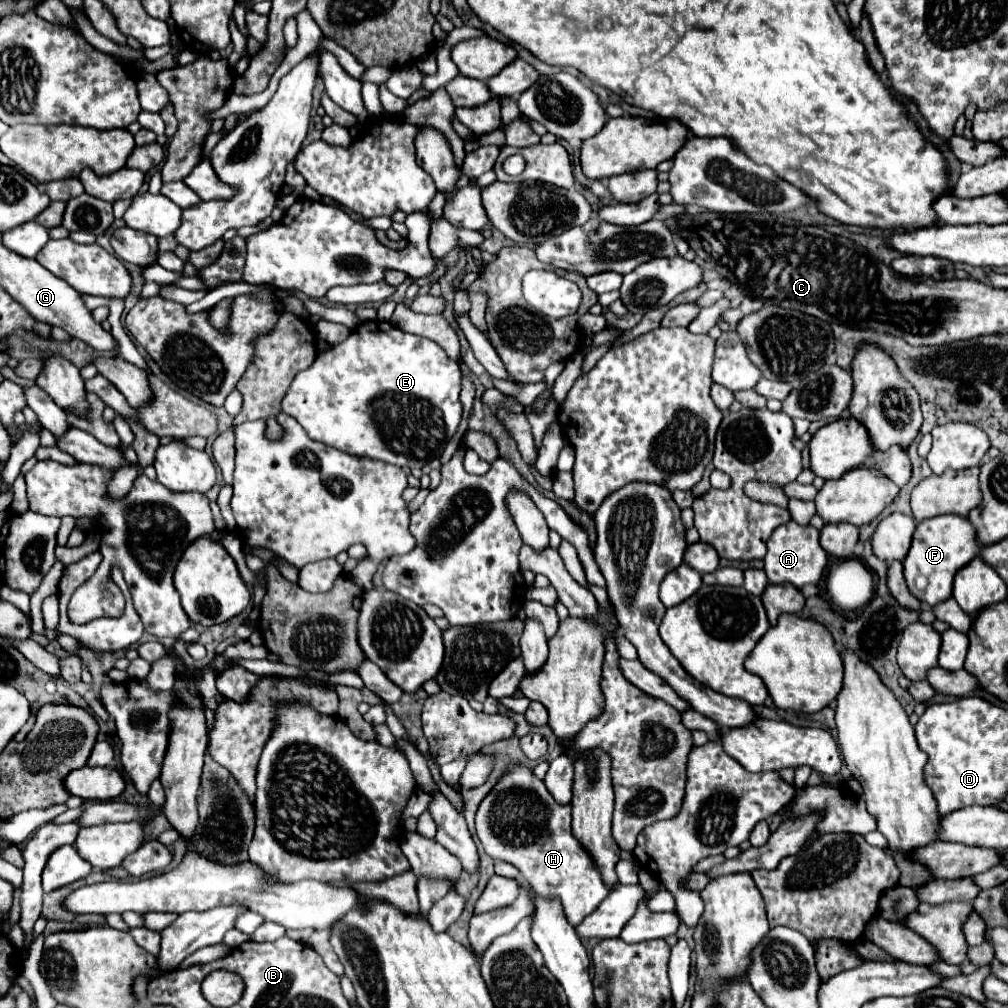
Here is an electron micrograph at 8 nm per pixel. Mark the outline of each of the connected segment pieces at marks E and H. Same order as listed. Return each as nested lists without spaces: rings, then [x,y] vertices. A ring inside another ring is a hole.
[[[363,321],[345,341],[337,343],[327,353],[319,353],[315,363],[293,379],[291,389],[283,399],[283,413],[295,417],[311,439],[329,447],[397,467],[421,469],[443,455],[445,445],[461,423],[463,405],[459,391],[461,369],[437,343],[405,333],[387,321],[381,321],[381,329],[379,321]]]
[[[515,767],[497,783],[481,801],[475,825],[485,853],[495,861],[515,865],[543,899],[559,899],[571,927],[577,927],[609,895],[591,857],[571,835],[569,805],[561,807],[527,767]]]

